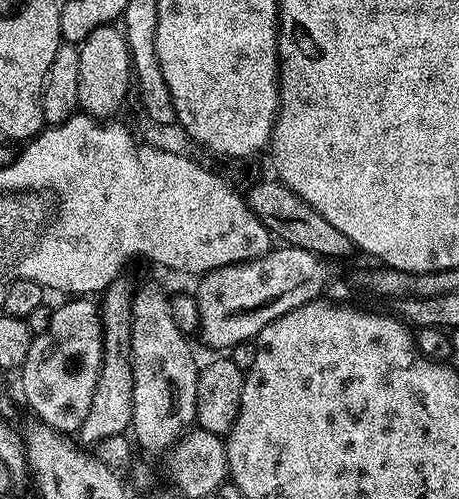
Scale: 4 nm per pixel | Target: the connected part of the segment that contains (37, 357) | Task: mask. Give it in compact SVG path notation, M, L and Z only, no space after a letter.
M69 299L66 305L56 306L52 310L50 315L50 326L47 327L47 331L43 331L42 334L34 336L33 342L31 343L31 351L27 351L27 359L20 367L19 376L21 376L21 393L25 396L27 404L33 408L33 413L38 422L42 425L49 425L52 429L57 430L59 433L66 435L73 435L80 430L83 419L87 419L87 415L91 411L91 399L95 395L95 387L97 386L97 380L101 374L101 360L105 354L105 348L103 347L103 335L101 334L101 310L96 304L93 305L92 300L89 299Z

